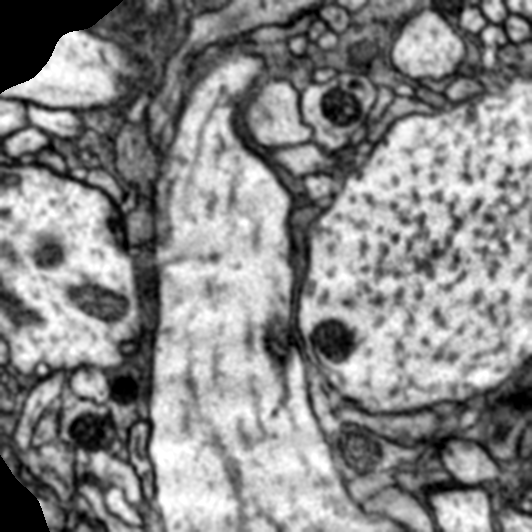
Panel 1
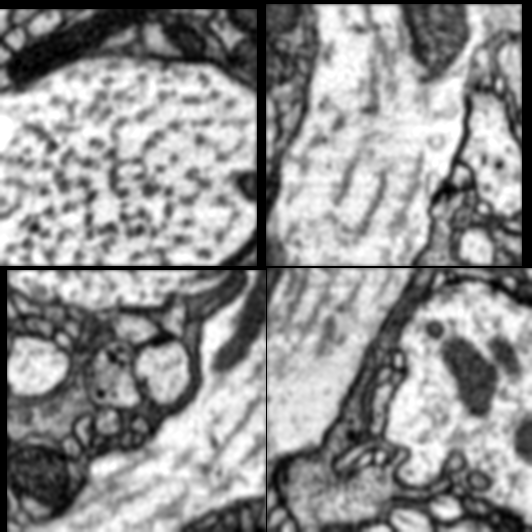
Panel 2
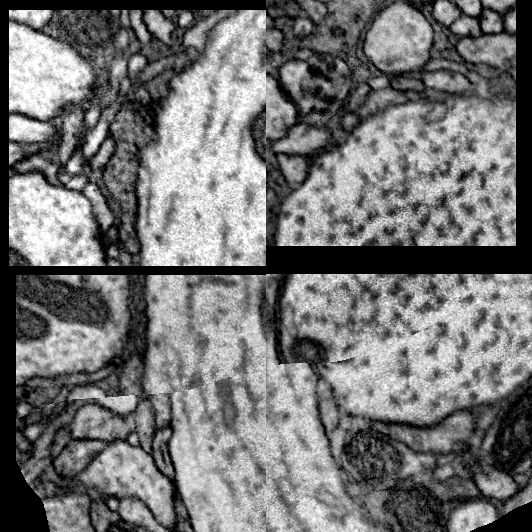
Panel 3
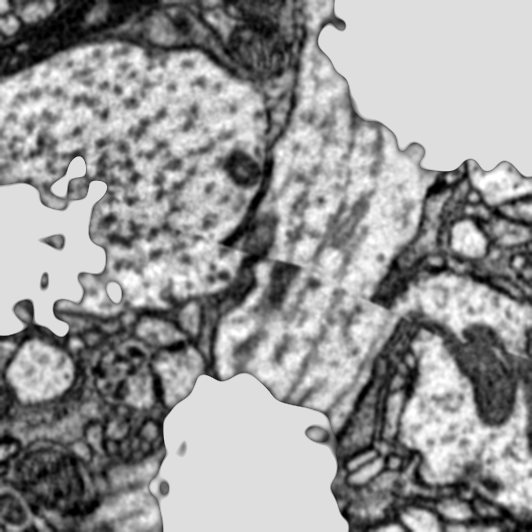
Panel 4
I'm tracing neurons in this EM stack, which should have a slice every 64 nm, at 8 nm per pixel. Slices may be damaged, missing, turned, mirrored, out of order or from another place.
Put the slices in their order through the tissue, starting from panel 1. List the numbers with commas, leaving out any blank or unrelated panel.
1, 3, 4, 2

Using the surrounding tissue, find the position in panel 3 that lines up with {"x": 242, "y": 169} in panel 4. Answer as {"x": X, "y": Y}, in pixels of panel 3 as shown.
{"x": 303, "y": 354}

